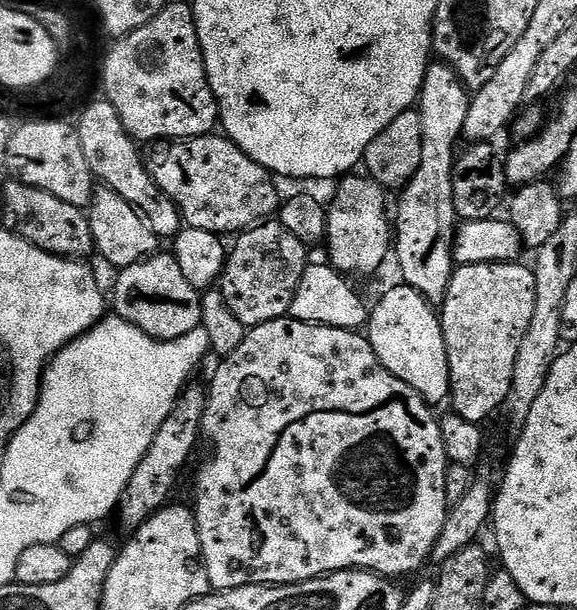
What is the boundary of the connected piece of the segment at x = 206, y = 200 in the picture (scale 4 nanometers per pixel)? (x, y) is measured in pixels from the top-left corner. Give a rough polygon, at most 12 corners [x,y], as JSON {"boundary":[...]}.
{"boundary":[[213,132],[150,176],[191,229],[239,235],[279,211],[273,175]]}

